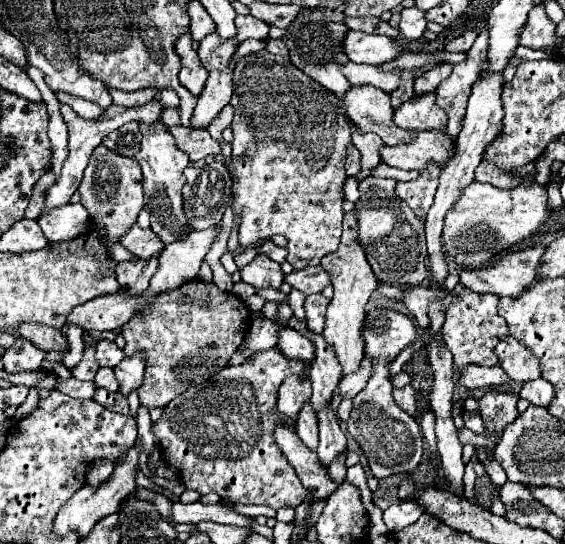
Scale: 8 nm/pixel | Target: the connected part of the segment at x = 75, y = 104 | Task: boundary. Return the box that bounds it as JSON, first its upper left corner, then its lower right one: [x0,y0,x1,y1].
[55,93,103,119]

